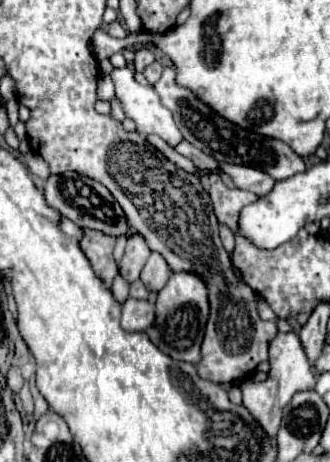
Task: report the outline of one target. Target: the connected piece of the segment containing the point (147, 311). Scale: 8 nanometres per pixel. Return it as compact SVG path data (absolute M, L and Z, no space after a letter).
M128 298L122 304L122 328L128 332L142 332L154 322L154 304L148 300Z

